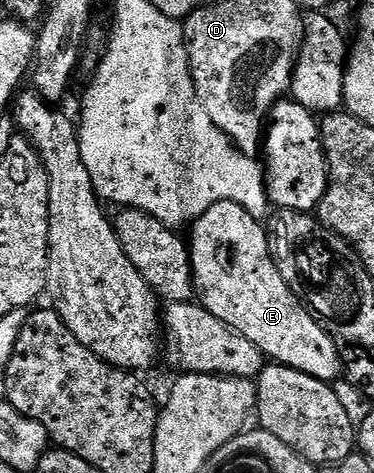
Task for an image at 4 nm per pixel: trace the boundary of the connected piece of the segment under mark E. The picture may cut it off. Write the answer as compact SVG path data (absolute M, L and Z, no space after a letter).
M217 202L195 219L189 232L191 275L198 303L202 304L204 310L237 334L249 338L249 342L253 342L253 346L257 346L257 350L261 350L268 361L284 364L287 368L328 382L335 382L338 376L344 375L345 361L339 345L327 333L326 327L311 315L311 309L293 294L285 278L281 278L271 257L266 227L260 221L254 220L239 204Z

